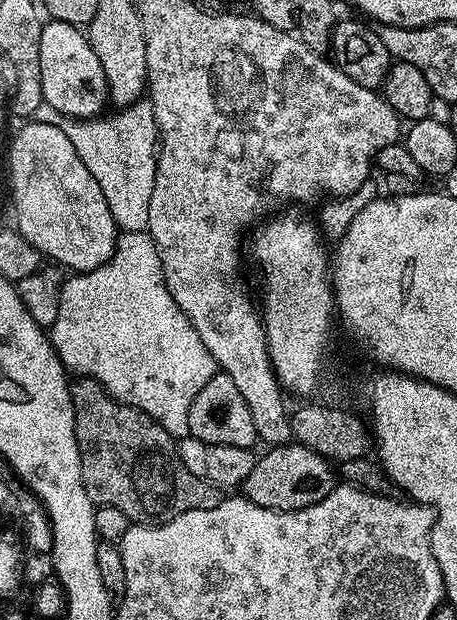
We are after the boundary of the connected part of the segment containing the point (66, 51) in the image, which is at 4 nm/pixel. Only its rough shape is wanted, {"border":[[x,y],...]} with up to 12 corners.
{"border":[[80,26],[41,31],[44,102],[90,118],[108,100],[105,73]]}

